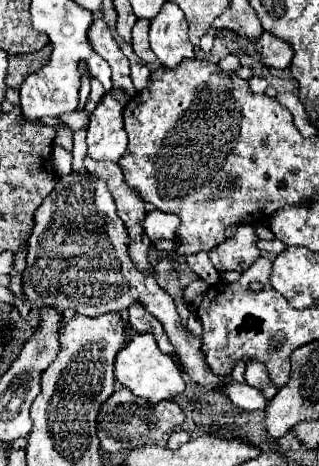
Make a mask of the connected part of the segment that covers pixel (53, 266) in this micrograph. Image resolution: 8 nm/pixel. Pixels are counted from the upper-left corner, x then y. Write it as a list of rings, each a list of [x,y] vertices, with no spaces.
[[[70,172],[68,176],[58,178],[54,190],[44,198],[40,208],[34,214],[34,230],[28,238],[28,258],[26,258],[26,272],[24,272],[24,292],[30,302],[42,306],[42,304],[54,304],[62,310],[72,308],[78,314],[84,316],[100,316],[102,312],[112,312],[112,310],[128,310],[132,304],[142,304],[146,312],[150,312],[154,318],[160,320],[164,326],[170,342],[174,344],[180,364],[186,374],[194,382],[198,382],[204,388],[218,390],[218,384],[224,384],[228,378],[214,376],[210,368],[206,368],[206,362],[202,360],[202,350],[200,350],[200,338],[190,336],[188,330],[180,324],[180,316],[176,312],[174,300],[170,298],[168,292],[164,292],[154,278],[144,276],[132,262],[128,254],[128,232],[126,226],[122,224],[120,216],[116,214],[116,204],[112,200],[112,194],[106,186],[104,180],[92,176],[92,174],[78,174]]]

